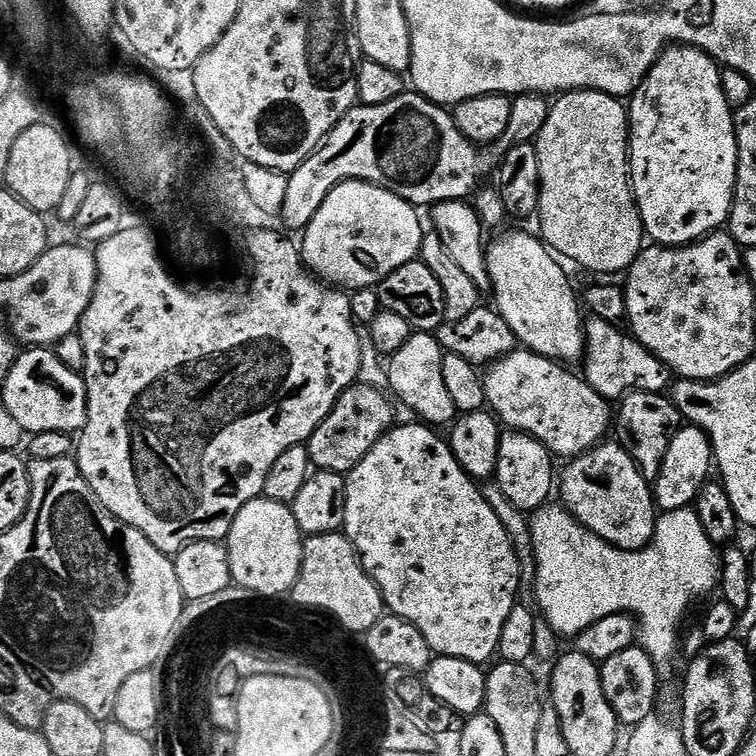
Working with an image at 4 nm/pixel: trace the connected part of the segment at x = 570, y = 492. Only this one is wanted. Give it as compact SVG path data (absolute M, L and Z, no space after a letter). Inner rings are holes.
M601 442L588 452L575 457L572 464L564 472L564 477L558 480L558 496L563 507L568 509L572 517L583 528L588 528L598 538L602 538L615 548L621 548L627 552L636 552L639 548L645 548L652 541L656 533L656 518L658 509L654 499L654 488L647 478L640 472L640 467L634 462L634 458L625 450L619 442Z

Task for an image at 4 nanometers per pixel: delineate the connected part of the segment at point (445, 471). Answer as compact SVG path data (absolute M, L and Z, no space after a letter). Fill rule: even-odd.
M423 422L412 424L401 424L385 432L381 440L376 443L354 466L352 471L347 473L344 485L346 494L344 495L344 526L343 533L348 541L356 547L356 555L360 558L360 565L368 576L378 586L378 590L384 599L384 607L393 616L401 616L406 622L410 622L426 638L426 642L432 647L436 656L453 656L462 658L471 664L481 666L487 665L487 660L497 655L499 639L502 636L503 627L510 617L512 608L517 607L520 595L520 566L519 560L515 556L514 546L511 538L508 537L506 527L491 510L490 505L483 498L481 485L462 470L462 466L454 458L451 443L439 436L439 431L433 430Z

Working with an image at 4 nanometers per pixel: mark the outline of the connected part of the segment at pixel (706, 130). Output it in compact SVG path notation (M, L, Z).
M689 44L669 46L660 53L648 77L627 101L632 197L636 200L647 239L657 245L693 244L723 229L732 213L738 146L734 109L726 102L726 94L722 94L721 71L721 65L701 48L692 48Z

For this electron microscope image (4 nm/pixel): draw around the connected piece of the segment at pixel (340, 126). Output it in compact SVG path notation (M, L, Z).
M405 90L401 96L394 98L394 102L386 102L382 106L357 106L351 108L347 114L340 119L335 126L330 130L330 134L326 139L321 142L318 147L313 150L312 153L306 158L306 162L302 162L302 166L298 166L291 174L288 176L288 185L286 186L286 198L285 202L282 203L282 208L280 215L278 217L279 223L285 224L283 227L287 229L289 233L300 234L303 233L304 229L308 227L309 222L314 218L314 214L318 214L318 210L322 206L322 202L330 194L330 190L334 190L342 182L347 180L364 180L367 184L377 184L379 188L385 188L390 190L394 194L398 194L398 198L402 198L407 202L407 204L413 206L421 206L420 204L425 204L425 206L431 206L433 204L441 204L447 200L462 200L467 201L469 199L468 195L475 190L480 184L480 179L483 176L491 177L493 173L497 171L498 165L508 151L511 150L516 144L532 144L535 141L536 135L542 130L542 126L546 126L546 118L548 117L548 110L550 107L549 101L543 95L540 94L529 94L527 96L517 96L512 100L512 117L510 122L506 126L506 130L500 135L500 139L495 141L494 146L481 146L479 144L474 144L472 141L468 140L461 134L456 125L455 115L447 107L441 106L439 104L431 104L425 96L421 96L419 92L415 90Z

